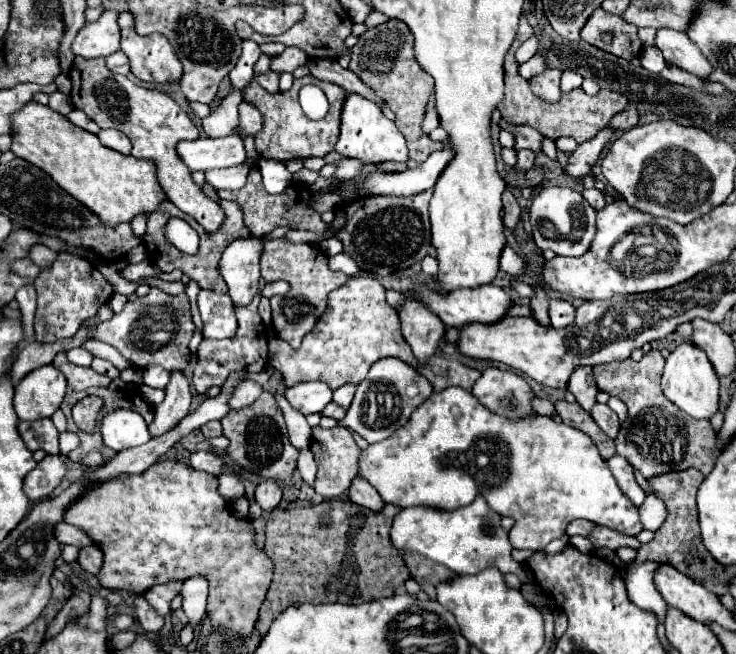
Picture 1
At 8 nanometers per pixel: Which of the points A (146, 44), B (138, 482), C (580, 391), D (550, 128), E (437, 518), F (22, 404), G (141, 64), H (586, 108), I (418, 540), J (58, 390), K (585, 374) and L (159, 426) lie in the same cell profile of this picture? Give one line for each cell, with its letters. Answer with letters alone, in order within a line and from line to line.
A G
B
C K
D H
E I
F J
L

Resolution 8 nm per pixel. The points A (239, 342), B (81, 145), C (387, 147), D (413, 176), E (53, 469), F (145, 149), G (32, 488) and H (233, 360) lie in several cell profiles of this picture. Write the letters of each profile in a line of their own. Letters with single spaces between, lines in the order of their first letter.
A H
B
C
D
E G
F

